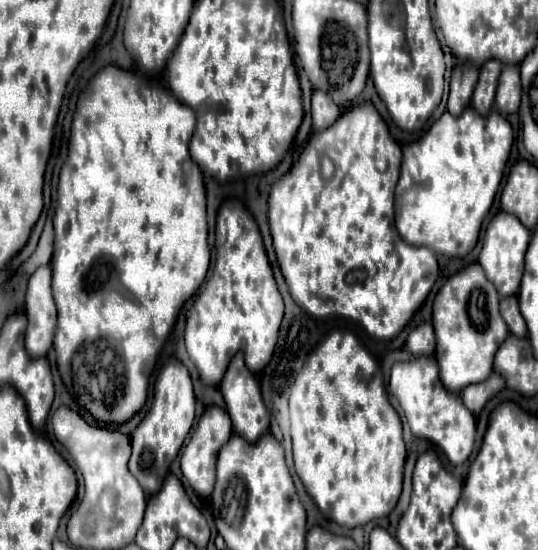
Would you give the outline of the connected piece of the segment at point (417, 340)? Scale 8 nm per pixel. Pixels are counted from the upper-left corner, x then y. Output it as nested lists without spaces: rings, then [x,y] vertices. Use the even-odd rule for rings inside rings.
[[[423,322],[421,326],[417,326],[405,342],[405,348],[413,354],[413,356],[433,356],[435,352],[435,332],[431,322]]]

